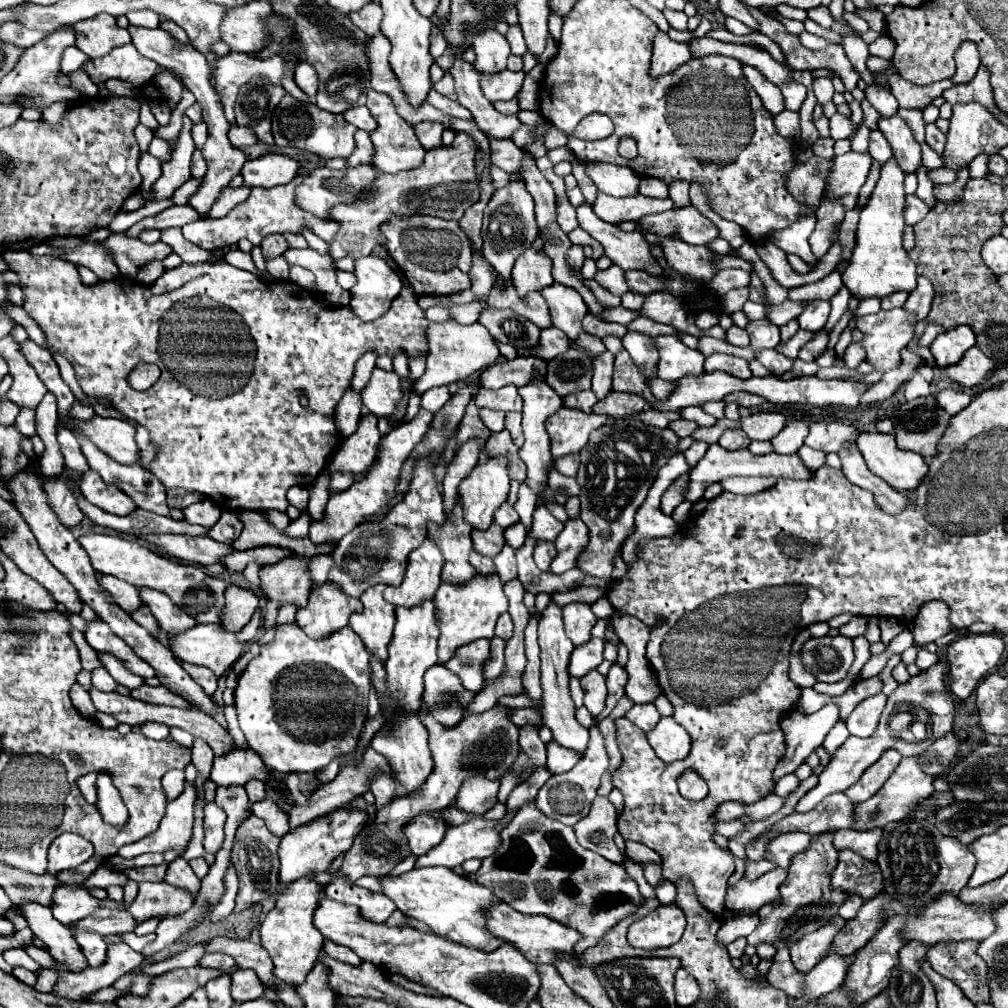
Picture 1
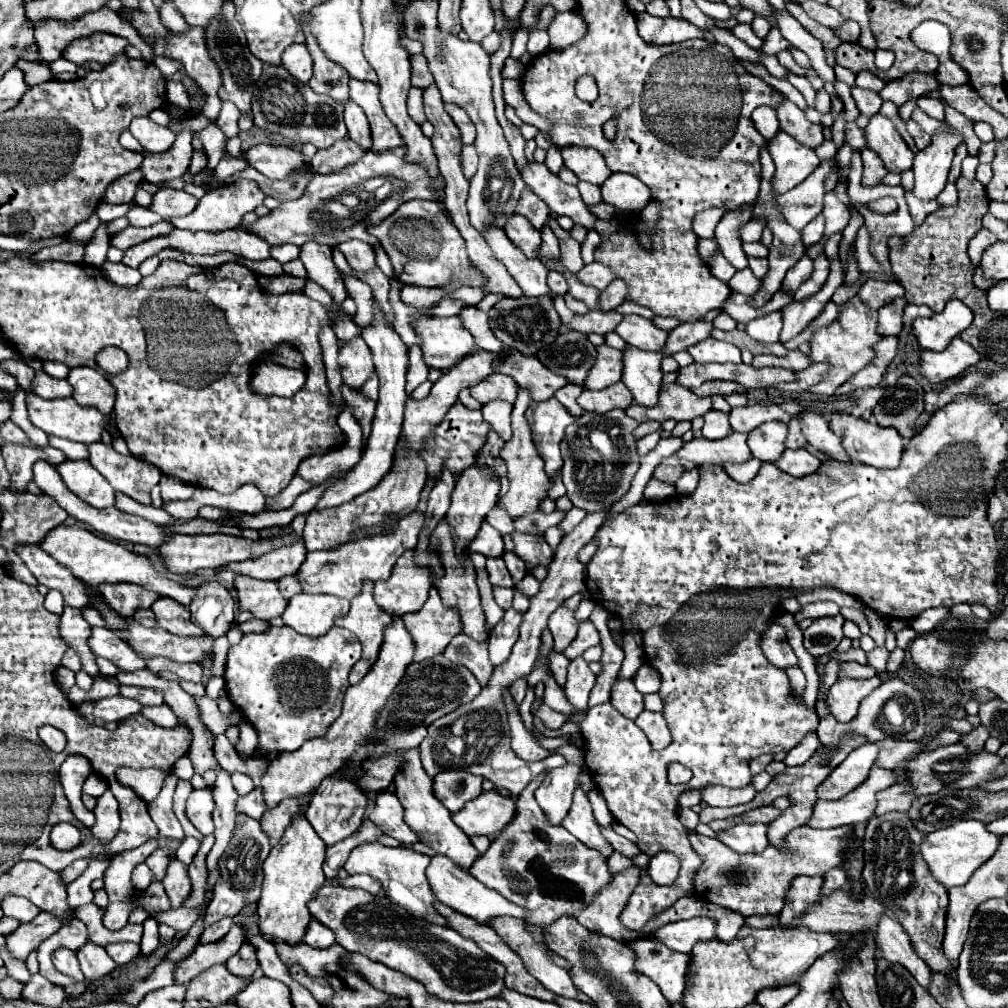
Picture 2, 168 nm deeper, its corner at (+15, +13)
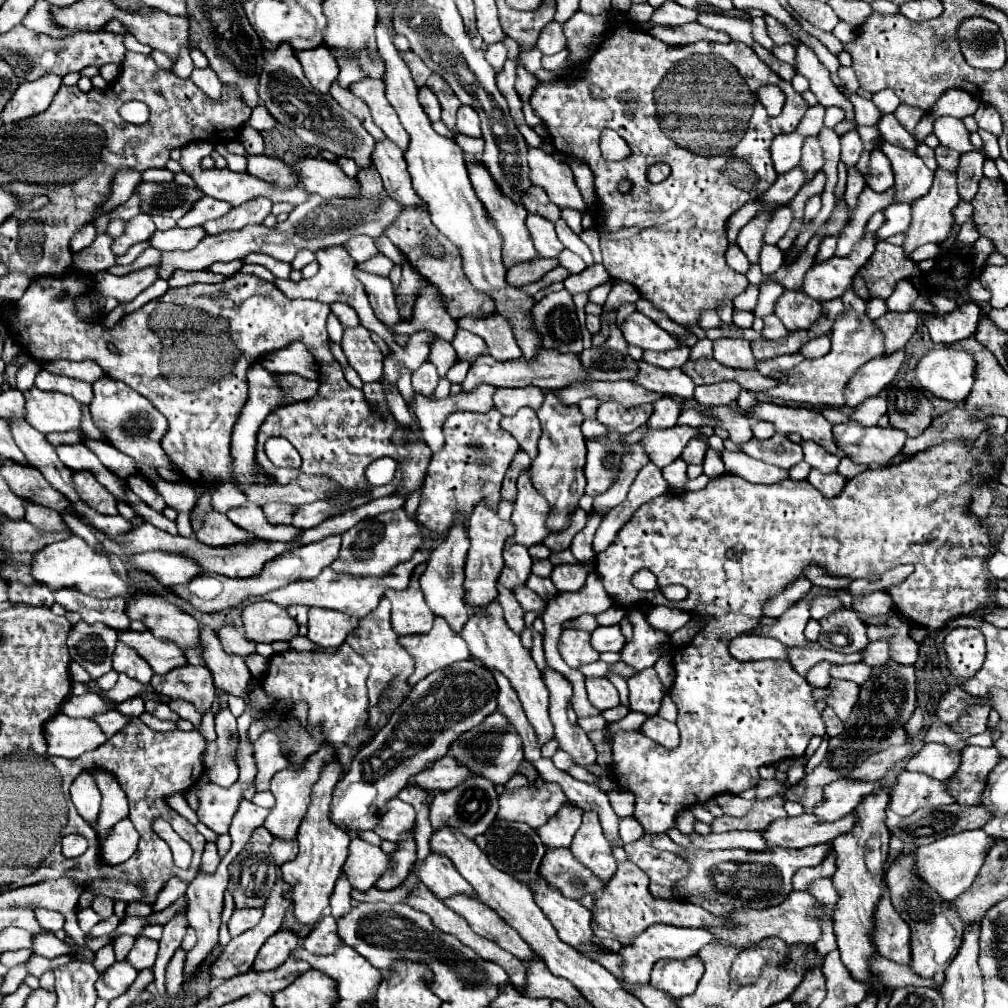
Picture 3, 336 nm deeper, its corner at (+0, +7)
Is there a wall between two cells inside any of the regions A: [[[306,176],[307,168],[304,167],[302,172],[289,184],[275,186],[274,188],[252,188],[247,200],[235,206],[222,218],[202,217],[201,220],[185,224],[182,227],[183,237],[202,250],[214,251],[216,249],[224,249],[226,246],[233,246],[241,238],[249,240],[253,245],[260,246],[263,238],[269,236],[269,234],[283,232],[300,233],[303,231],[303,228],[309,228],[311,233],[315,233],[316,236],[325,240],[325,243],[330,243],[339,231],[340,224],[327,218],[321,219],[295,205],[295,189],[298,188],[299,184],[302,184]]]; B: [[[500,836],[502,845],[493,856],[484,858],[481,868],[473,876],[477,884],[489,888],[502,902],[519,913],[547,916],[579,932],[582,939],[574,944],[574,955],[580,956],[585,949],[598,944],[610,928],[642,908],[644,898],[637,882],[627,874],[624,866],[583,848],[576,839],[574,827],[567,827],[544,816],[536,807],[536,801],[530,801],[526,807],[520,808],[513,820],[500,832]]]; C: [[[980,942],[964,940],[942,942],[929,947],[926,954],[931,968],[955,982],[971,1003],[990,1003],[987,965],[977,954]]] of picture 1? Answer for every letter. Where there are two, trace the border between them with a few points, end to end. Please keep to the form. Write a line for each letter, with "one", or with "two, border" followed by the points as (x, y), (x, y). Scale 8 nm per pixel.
A: one
B: one
C: one

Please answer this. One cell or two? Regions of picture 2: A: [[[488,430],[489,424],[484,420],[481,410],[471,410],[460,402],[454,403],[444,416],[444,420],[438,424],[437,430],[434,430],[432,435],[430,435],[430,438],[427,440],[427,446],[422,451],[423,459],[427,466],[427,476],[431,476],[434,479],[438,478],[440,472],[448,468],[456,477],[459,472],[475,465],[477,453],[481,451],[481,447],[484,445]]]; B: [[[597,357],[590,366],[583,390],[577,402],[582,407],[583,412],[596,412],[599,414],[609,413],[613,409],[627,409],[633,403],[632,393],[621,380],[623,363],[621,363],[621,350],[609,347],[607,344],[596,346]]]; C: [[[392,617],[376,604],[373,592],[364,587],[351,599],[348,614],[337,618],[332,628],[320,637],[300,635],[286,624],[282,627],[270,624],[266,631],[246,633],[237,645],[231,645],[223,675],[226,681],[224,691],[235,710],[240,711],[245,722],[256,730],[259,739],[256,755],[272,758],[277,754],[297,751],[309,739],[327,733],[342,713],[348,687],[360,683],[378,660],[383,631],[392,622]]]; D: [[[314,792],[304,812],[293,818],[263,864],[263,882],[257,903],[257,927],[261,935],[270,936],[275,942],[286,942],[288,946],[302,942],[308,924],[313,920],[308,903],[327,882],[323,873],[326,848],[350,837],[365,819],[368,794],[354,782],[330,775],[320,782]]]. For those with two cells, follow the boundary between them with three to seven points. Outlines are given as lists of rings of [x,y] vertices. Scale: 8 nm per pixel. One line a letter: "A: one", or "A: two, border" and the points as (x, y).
A: one
B: two, border (621, 380), (599, 389), (583, 389)
C: two, border (334, 624), (349, 630), (360, 643), (360, 657), (348, 673), (350, 686)
D: two, border (302, 813), (302, 816), (315, 830), (315, 833), (326, 847)

